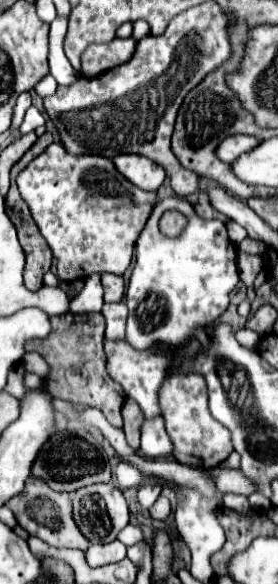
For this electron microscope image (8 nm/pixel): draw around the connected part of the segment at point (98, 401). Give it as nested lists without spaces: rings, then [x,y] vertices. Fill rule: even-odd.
[[[85,313],[83,321],[81,317],[77,317],[75,321],[51,321],[51,333],[45,339],[33,339],[33,343],[27,343],[25,351],[39,353],[51,365],[47,387],[55,397],[81,403],[87,407],[97,407],[111,425],[121,427],[121,405],[125,401],[125,391],[107,375],[105,369],[103,321],[105,319],[99,313],[91,315],[91,319]]]

